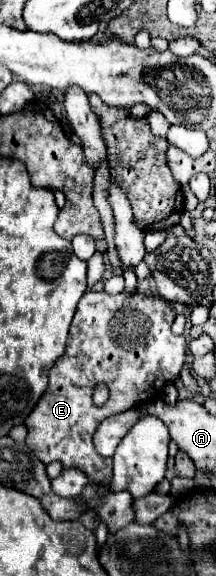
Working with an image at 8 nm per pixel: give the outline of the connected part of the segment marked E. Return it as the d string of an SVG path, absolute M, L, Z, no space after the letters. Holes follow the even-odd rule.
M86 291L84 297L78 303L74 321L70 325L68 333L68 345L66 353L62 355L62 361L58 359L52 369L50 369L50 381L48 389L32 409L32 413L26 417L24 425L28 429L26 445L32 449L32 453L42 461L42 463L52 463L54 461L54 447L58 447L58 459L70 459L74 463L90 463L96 457L94 451L93 435L100 421L110 415L110 413L120 413L124 409L142 405L144 401L156 397L164 383L174 383L180 369L184 367L186 359L186 339L178 337L170 331L170 325L176 317L176 311L170 307L170 303L152 293L118 293L118 295L108 295L108 293L96 293L96 291ZM98 383L104 383L108 389L112 389L112 397L100 407L92 403L92 393Z

